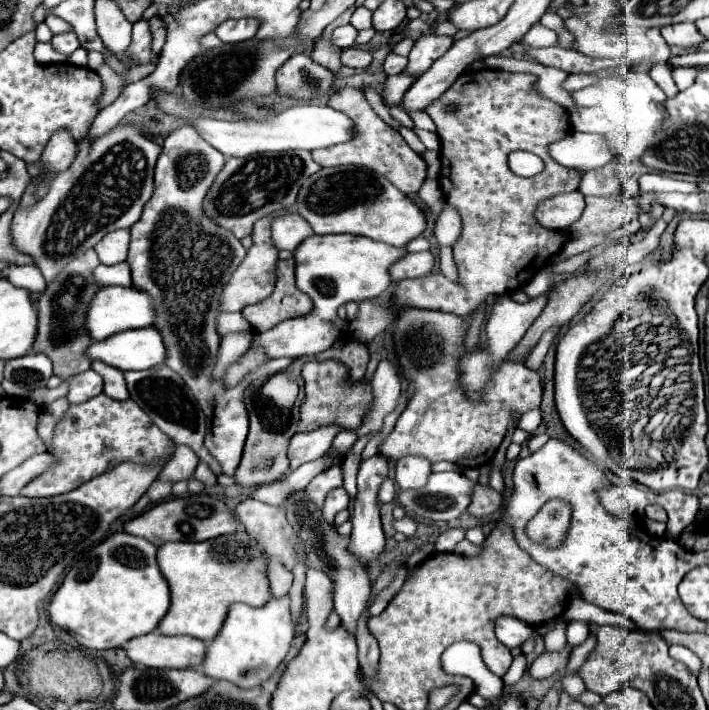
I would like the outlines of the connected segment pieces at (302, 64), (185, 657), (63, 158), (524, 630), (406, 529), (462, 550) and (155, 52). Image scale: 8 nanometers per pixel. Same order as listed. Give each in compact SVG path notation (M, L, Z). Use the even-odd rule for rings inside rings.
M294 53L276 71L278 93L296 99L312 99L318 95L328 95L332 83L334 75L322 65L314 63L306 53Z
M152 631L144 637L134 637L128 641L124 651L134 663L140 663L144 667L184 669L198 667L204 661L206 643L186 635L166 637Z
M58 129L48 141L40 159L44 161L44 173L48 173L66 169L74 161L74 157L76 157L76 141L72 141L72 133L68 133L68 129Z
M500 617L496 621L496 637L508 649L520 647L530 635L532 635L532 627L528 623L524 623L524 621L520 621L520 619Z
M406 515L406 517L402 517L402 519L396 519L392 525L394 525L394 529L396 529L396 531L404 533L406 537L412 537L412 535L416 533L416 521L414 521L412 517L408 517L408 515Z
M464 539L461 542L459 542L454 550L456 554L464 555L468 557L478 555L480 551L481 551L481 546L473 545L467 539Z
M152 17L150 19L150 29L152 29L152 45L150 45L150 51L152 51L152 59L156 59L160 55L160 51L162 51L164 39L166 39L166 25L158 17Z

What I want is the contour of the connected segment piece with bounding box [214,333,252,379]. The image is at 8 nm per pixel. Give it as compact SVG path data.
M232 333L228 337L222 337L222 345L220 345L220 357L214 369L214 377L222 379L222 371L226 373L226 369L236 363L250 347L252 341L252 333Z

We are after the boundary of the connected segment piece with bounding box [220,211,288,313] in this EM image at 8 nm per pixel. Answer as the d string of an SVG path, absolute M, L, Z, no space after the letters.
M278 211L270 217L264 217L260 219L256 225L254 225L254 231L252 231L252 239L254 239L254 245L248 249L248 255L246 259L240 263L240 267L232 273L232 279L228 281L228 285L224 287L224 293L222 293L222 305L220 309L222 311L242 311L246 305L252 305L252 303L260 303L262 299L266 299L272 289L274 289L274 283L276 283L276 275L274 275L274 269L276 269L276 261L278 261L278 251L274 249L272 241L270 241L270 221L272 217L276 215L282 215L282 213L288 213L288 211Z

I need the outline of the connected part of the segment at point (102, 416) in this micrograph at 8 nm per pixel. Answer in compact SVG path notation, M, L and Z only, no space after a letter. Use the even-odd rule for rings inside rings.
M102 393L86 403L70 405L64 419L56 425L52 451L52 455L58 457L56 467L30 481L20 491L20 495L24 497L62 495L116 467L120 461L136 461L136 463L156 461L164 455L170 457L172 451L174 443L160 429L156 429L156 425L152 425L150 417L136 403L132 403L130 399L116 401Z

